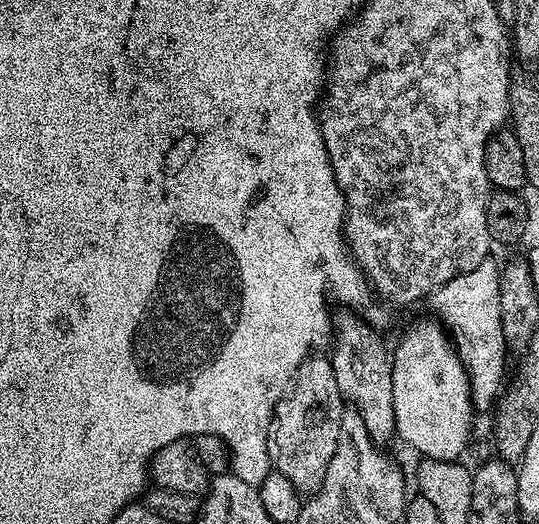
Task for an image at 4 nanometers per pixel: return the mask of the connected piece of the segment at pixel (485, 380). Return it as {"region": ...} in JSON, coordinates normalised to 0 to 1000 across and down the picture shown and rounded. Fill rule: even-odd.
{"region":[[[894,500],[878,519],[833,534],[796,569],[796,578],[807,590],[805,605],[833,632],[852,685],[859,689],[866,721],[874,729],[874,756],[881,763],[917,761],[928,750],[937,729],[933,681],[944,676],[941,655],[933,649],[926,586],[929,515],[915,500]]]}

